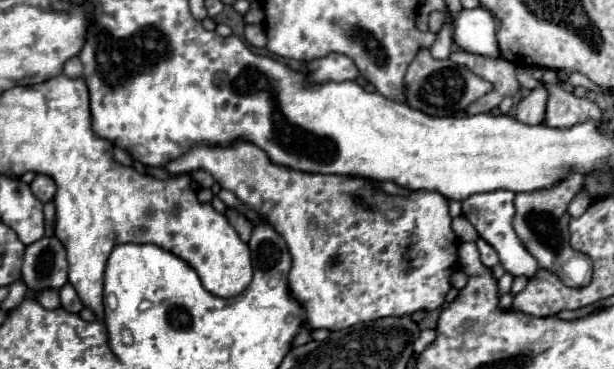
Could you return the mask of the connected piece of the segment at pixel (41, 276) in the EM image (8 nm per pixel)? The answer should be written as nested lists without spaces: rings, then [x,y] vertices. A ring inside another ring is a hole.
[[[45,236],[27,246],[21,278],[29,286],[29,296],[45,288],[61,288],[67,282],[67,256],[63,244],[53,238]]]

